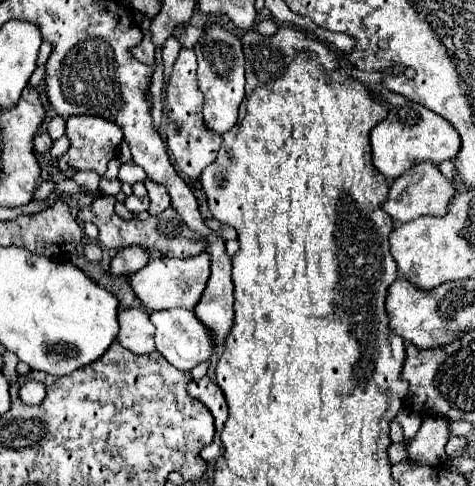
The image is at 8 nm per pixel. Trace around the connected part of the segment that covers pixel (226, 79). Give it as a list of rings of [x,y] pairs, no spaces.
[[[212,24],[204,36],[194,46],[194,52],[198,56],[198,84],[204,92],[206,106],[204,106],[204,122],[214,132],[228,132],[236,120],[238,120],[238,108],[244,100],[244,50],[242,40],[236,34],[236,30],[224,28],[220,24]]]

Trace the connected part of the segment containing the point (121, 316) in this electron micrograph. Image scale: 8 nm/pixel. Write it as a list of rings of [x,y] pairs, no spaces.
[[[126,308],[118,312],[118,336],[116,340],[134,354],[154,352],[154,324],[148,318],[146,310]]]

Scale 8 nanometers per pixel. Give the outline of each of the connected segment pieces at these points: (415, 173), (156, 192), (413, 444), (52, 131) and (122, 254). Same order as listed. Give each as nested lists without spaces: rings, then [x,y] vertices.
[[[422,162],[412,166],[408,172],[404,172],[400,178],[396,178],[390,186],[388,200],[382,206],[384,212],[388,212],[394,222],[410,222],[420,216],[444,216],[448,212],[448,206],[456,194],[456,186],[440,172],[438,164],[434,162]]]
[[[144,180],[146,188],[148,188],[148,198],[150,198],[150,208],[148,208],[148,214],[156,216],[160,212],[164,212],[168,206],[171,205],[170,196],[166,188],[162,188],[160,184],[152,182],[152,180]]]
[[[426,418],[416,438],[408,444],[408,460],[416,464],[436,466],[448,460],[444,446],[450,438],[450,420],[448,418]]]
[[[54,116],[48,124],[48,134],[52,140],[58,140],[60,136],[64,136],[64,130],[66,130],[66,120],[62,116]]]
[[[128,246],[118,250],[118,254],[110,262],[110,274],[114,276],[128,276],[138,272],[150,262],[150,254],[142,246]]]

